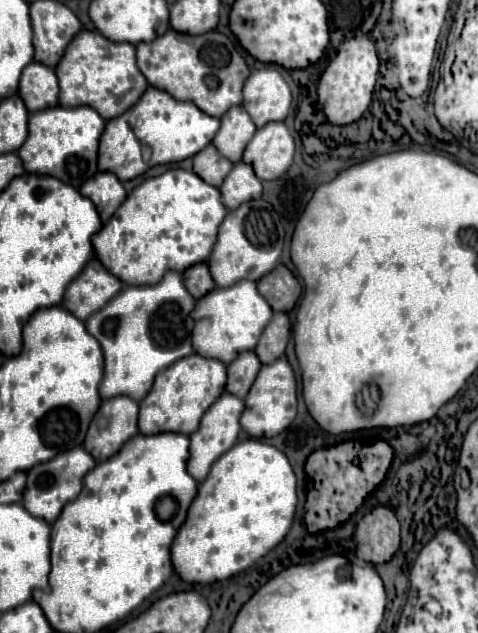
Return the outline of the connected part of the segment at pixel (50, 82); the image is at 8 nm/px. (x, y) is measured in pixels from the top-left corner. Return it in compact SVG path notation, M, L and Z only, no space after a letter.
M32 61L24 67L20 77L20 97L28 111L40 111L58 105L58 79L52 67Z

